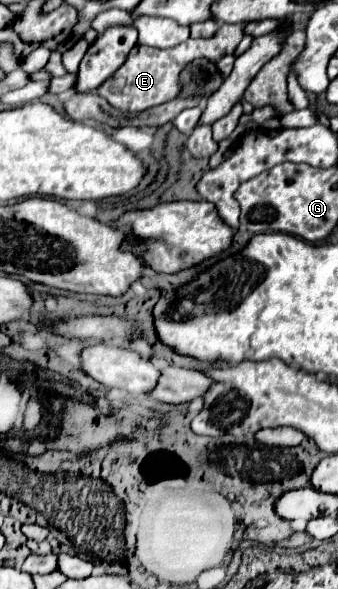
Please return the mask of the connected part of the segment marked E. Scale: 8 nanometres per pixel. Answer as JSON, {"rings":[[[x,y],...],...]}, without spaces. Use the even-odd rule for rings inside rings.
{"rings":[[[224,23],[216,31],[216,35],[212,35],[210,39],[188,39],[172,49],[136,45],[136,47],[132,47],[126,63],[116,71],[116,75],[112,75],[112,79],[108,79],[108,83],[104,83],[104,87],[100,87],[98,95],[104,97],[110,105],[114,105],[122,111],[130,111],[130,113],[146,111],[150,107],[176,99],[180,95],[180,81],[178,81],[180,71],[194,59],[204,57],[208,61],[218,61],[224,55],[232,55],[234,49],[238,47],[240,39],[244,37],[242,29],[244,29],[244,25],[226,25]]]}

